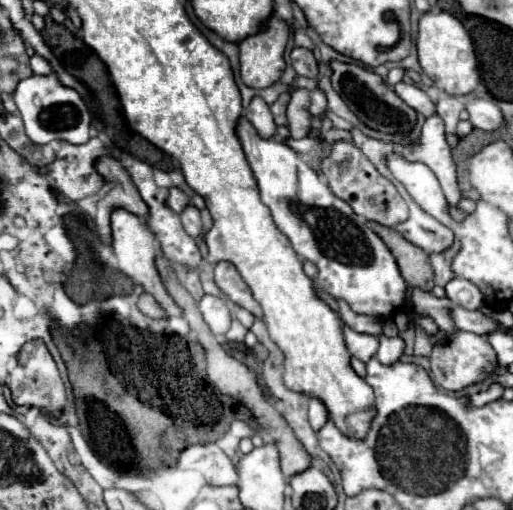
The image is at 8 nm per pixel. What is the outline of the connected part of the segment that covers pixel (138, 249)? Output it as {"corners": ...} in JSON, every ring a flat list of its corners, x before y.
{"corners":[[121,207,113,209,113,213,111,213,111,249,117,257,119,271,123,271,135,283,143,285,143,289,157,299,157,303,167,311,167,315,173,315,173,317,183,315,183,311,171,299,171,295,167,293,167,289,165,289,165,285,163,285,163,281,157,273,157,267,155,267,157,241,155,241,155,235,149,231,149,227,145,225,145,221,141,217,137,217,135,213,131,213,127,209,121,209]]}

